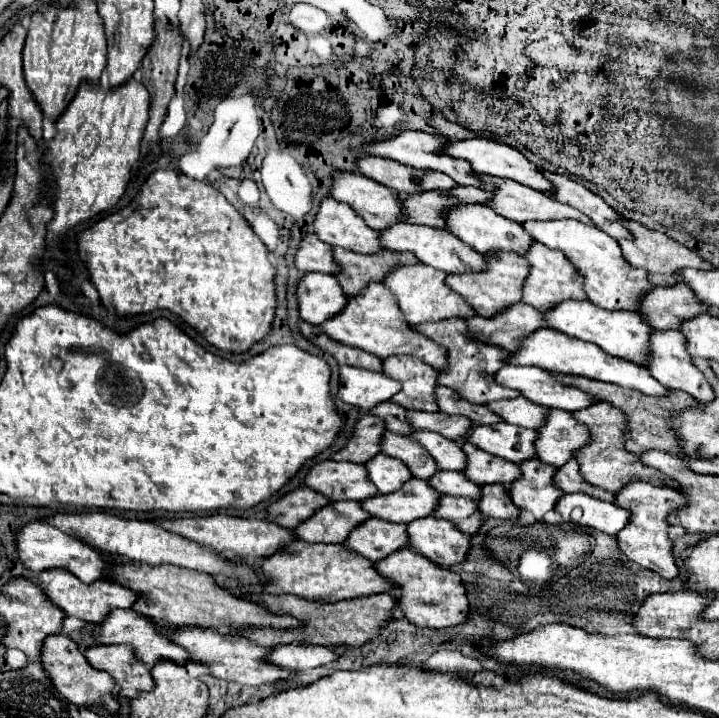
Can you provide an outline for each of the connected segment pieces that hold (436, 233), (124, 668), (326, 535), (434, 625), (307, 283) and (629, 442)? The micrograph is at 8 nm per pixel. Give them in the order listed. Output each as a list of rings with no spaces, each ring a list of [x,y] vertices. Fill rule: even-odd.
[[[396,223],[388,229],[378,231],[378,239],[384,245],[384,249],[390,251],[410,251],[416,255],[420,263],[426,263],[434,269],[446,271],[446,273],[464,273],[464,271],[482,271],[484,261],[482,255],[468,245],[462,245],[454,235],[446,233],[444,229],[426,227],[426,225],[412,225],[412,223]]]
[[[90,645],[84,657],[94,669],[110,673],[118,689],[150,691],[154,687],[150,669],[132,657],[128,645]]]
[[[336,501],[298,523],[294,535],[308,543],[344,543],[350,531],[368,517],[356,501]]]
[[[410,547],[398,549],[384,557],[382,561],[374,563],[374,569],[388,579],[390,583],[396,585],[398,591],[394,591],[398,605],[404,613],[404,617],[416,625],[416,627],[430,627],[430,629],[442,629],[442,627],[452,627],[458,625],[466,619],[468,615],[468,599],[466,599],[466,589],[454,573],[450,573],[444,567],[434,565],[426,557],[414,553]]]
[[[306,273],[296,285],[296,299],[300,317],[312,325],[320,325],[340,313],[346,303],[346,295],[334,275],[324,273]]]
[[[550,373],[556,381],[576,387],[584,393],[588,393],[590,397],[598,397],[602,401],[608,401],[610,405],[618,407],[624,415],[626,415],[626,423],[628,423],[628,431],[626,431],[626,449],[630,449],[632,453],[640,455],[646,449],[662,449],[662,451],[670,451],[680,455],[680,447],[676,443],[674,433],[668,427],[668,419],[674,411],[684,409],[688,405],[696,405],[696,401],[682,391],[676,389],[668,389],[666,395],[658,395],[658,397],[648,397],[644,393],[638,393],[634,389],[622,389],[618,385],[610,385],[610,383],[602,383],[596,379],[588,379],[588,377],[576,377],[576,375],[566,375],[566,373]]]

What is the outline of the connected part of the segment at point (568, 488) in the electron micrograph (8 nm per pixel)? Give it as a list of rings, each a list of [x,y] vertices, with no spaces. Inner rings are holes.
[[[570,459],[562,467],[558,467],[552,481],[554,481],[554,487],[564,493],[584,493],[584,495],[590,495],[600,501],[614,501],[614,493],[596,489],[594,485],[590,485],[590,483],[582,481],[582,477],[578,477],[578,463],[574,459]]]

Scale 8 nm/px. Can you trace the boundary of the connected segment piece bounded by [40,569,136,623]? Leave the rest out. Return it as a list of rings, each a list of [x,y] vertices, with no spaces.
[[[50,569],[50,571],[42,571],[40,573],[40,581],[42,581],[42,591],[44,595],[54,603],[58,605],[66,615],[74,615],[78,619],[84,619],[88,623],[98,623],[102,621],[104,613],[110,611],[110,609],[116,609],[116,607],[122,607],[122,609],[128,609],[132,607],[132,601],[136,599],[134,593],[130,593],[126,587],[118,587],[114,585],[112,581],[106,581],[106,579],[98,579],[90,585],[82,583],[76,575],[70,575],[70,571],[66,569]]]

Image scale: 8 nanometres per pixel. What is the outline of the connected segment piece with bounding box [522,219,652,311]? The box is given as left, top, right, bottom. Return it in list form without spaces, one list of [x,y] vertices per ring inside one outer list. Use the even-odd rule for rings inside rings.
[[[554,219],[554,221],[526,221],[522,223],[522,227],[526,229],[526,233],[532,235],[532,239],[564,253],[564,257],[574,265],[574,269],[584,277],[586,297],[598,307],[612,311],[616,309],[636,311],[638,297],[642,297],[642,291],[652,289],[646,271],[630,267],[622,259],[616,239],[608,237],[594,225],[586,225],[576,219]]]

